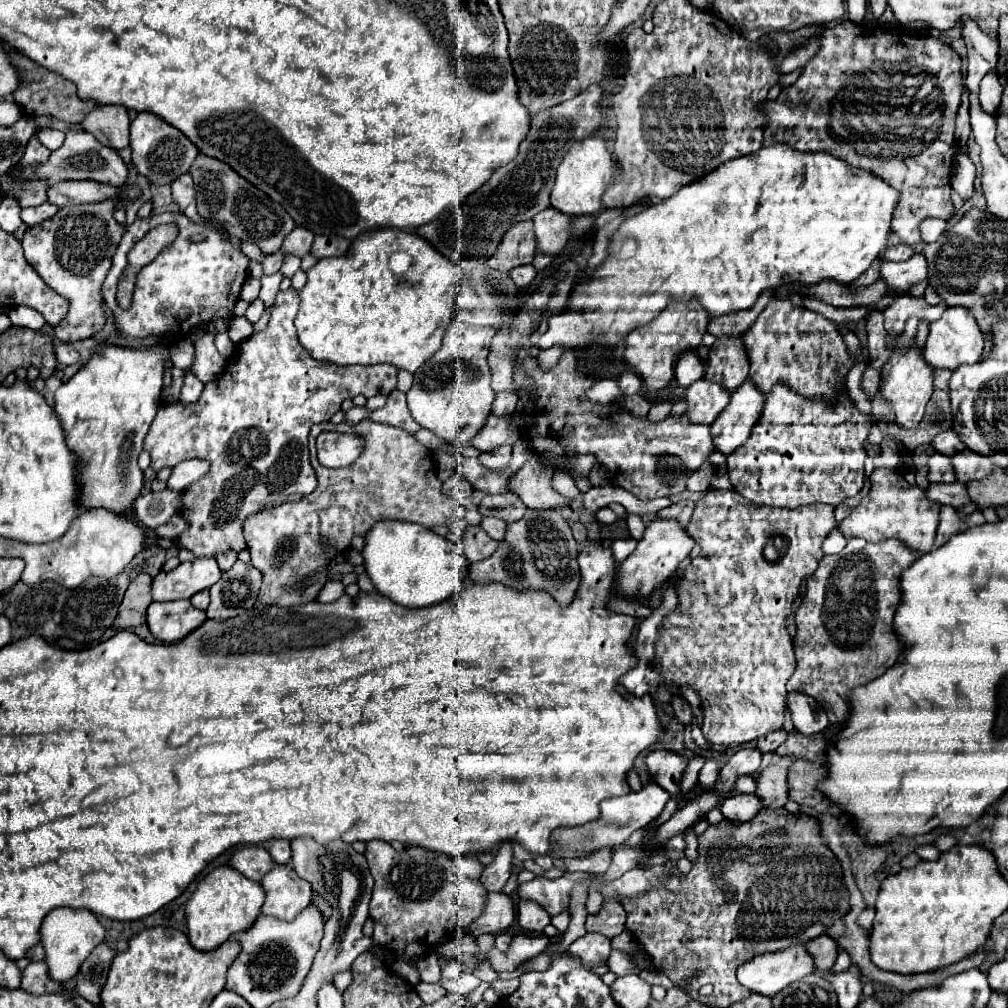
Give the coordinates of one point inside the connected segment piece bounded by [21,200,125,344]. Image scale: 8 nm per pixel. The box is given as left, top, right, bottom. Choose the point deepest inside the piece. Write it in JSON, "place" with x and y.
{"place":[72,252]}

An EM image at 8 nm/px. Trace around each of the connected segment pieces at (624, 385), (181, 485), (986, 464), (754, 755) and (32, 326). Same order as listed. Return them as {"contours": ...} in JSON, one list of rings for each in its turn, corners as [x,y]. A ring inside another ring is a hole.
{"contours":[[[[627,370],[619,376],[619,388],[623,394],[637,394],[637,392],[641,392],[641,378]]],[[[201,460],[179,462],[177,466],[173,466],[171,478],[167,480],[167,488],[183,492],[189,484],[199,480],[203,474],[205,474],[205,462],[201,462]]],[[[969,450],[959,452],[951,458],[951,466],[955,470],[955,476],[959,482],[971,482],[971,480],[979,480],[985,478],[987,474],[991,474],[993,470],[993,462],[987,456],[981,454],[969,454]]],[[[743,748],[735,752],[729,762],[721,768],[719,780],[715,790],[717,792],[729,792],[739,776],[751,776],[761,764],[761,750],[759,748]]],[[[27,306],[11,308],[9,318],[11,318],[13,326],[21,326],[21,328],[29,328],[29,330],[41,330],[45,326],[43,316],[37,310],[31,310]]]]}

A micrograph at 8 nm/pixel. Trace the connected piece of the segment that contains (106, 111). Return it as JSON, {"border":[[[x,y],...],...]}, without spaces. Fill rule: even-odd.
{"border":[[[99,106],[85,116],[81,128],[93,134],[103,146],[121,150],[129,146],[129,114],[123,106]]]}

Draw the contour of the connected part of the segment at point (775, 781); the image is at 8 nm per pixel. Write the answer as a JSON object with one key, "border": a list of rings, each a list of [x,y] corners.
{"border":[[[781,758],[779,764],[769,766],[765,770],[761,770],[759,778],[757,778],[757,798],[763,802],[761,810],[777,810],[783,808],[787,798],[787,766],[791,764],[791,758]]]}

